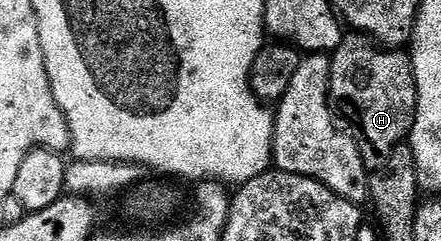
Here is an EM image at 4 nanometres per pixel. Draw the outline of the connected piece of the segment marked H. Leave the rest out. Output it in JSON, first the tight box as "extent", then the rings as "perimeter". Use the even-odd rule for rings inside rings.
{"extent":[329,34,417,170],"perimeter":[[[349,34],[341,41],[341,45],[331,53],[331,82],[329,98],[336,111],[350,124],[353,141],[359,146],[361,157],[366,168],[380,170],[391,158],[391,154],[399,145],[406,143],[413,130],[417,113],[417,83],[413,73],[413,61],[401,50],[382,50],[368,35]]]}

